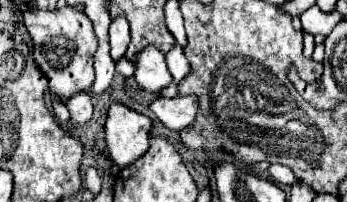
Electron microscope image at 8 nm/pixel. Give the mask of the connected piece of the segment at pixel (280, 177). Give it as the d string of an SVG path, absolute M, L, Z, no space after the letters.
M270 165L268 173L270 173L270 179L274 183L280 183L280 185L292 185L296 181L294 173L288 167L284 167L284 165Z

